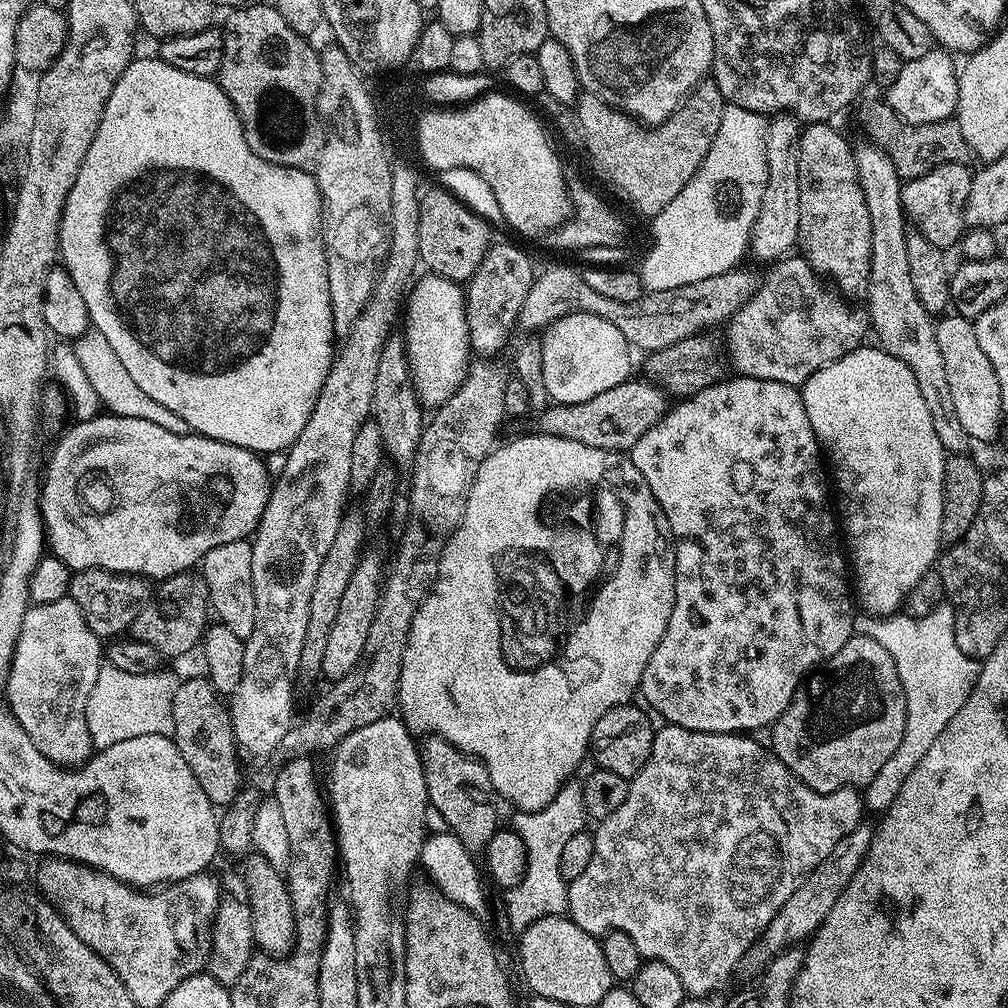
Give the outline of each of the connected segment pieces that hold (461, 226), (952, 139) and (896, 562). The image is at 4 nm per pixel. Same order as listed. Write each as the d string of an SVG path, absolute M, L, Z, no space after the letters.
M436 188L433 192L425 191L420 198L420 225L418 226L418 238L420 239L420 258L429 273L445 276L457 282L471 280L476 267L482 262L482 258L488 253L490 239L488 240L488 224L476 212L471 212L462 201L448 192Z
M880 99L865 106L864 128L868 131L867 139L887 152L888 157L896 164L896 172L904 182L926 174L938 164L959 164L967 161L970 156L966 138L962 138L962 130L955 118L929 124L907 124L898 114L894 114L887 102Z
M879 346L868 347L855 348L854 351L846 353L842 358L822 366L822 370L818 370L803 384L802 395L806 408L806 418L810 418L810 426L816 435L816 443L820 445L823 455L830 465L831 475L832 472L836 475L834 492L835 495L836 492L840 495L838 520L842 525L842 536L846 541L847 555L850 557L850 572L851 575L852 572L856 575L854 592L858 597L859 607L861 604L864 607L863 611L873 617L887 618L903 605L904 596L920 581L922 574L926 574L937 563L938 553L942 548L940 530L942 528L942 506L944 505L944 462L946 453L938 434L934 431L934 418L930 418L930 410L926 410L926 401L923 400L922 393L918 391L918 382L914 382L914 374L910 370L910 366L906 366L906 362L898 362L898 358L894 358Z

